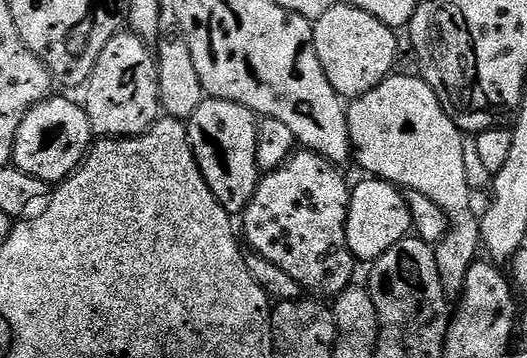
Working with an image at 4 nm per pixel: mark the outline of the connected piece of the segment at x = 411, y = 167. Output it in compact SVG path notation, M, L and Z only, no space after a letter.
M392 73L383 80L382 83L377 84L369 93L359 96L347 108L347 120L349 121L349 137L351 138L351 149L353 152L354 162L359 162L364 167L368 176L376 179L386 179L389 183L394 183L400 189L407 191L416 191L417 193L425 193L425 197L429 197L429 201L433 201L437 205L441 205L441 209L449 217L449 230L447 236L443 238L440 243L434 244L433 250L435 252L435 260L437 261L437 273L441 273L441 285L443 292L447 294L448 300L458 300L463 293L463 286L467 280L469 269L475 262L477 262L478 251L481 251L481 223L473 212L467 211L471 207L471 198L473 198L472 189L466 184L465 173L465 156L462 153L465 142L464 132L459 130L459 126L451 120L445 113L442 103L439 102L437 93L430 85L425 82L418 74L415 75L399 75L400 73Z

